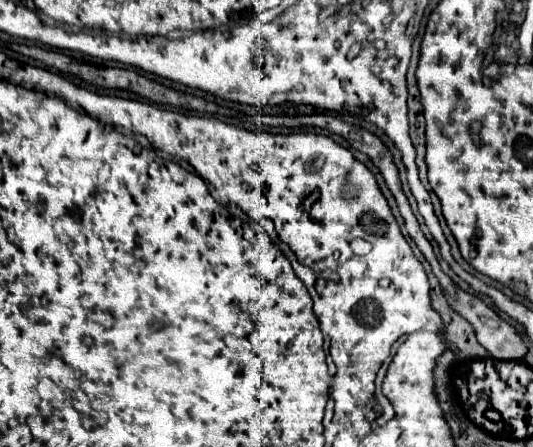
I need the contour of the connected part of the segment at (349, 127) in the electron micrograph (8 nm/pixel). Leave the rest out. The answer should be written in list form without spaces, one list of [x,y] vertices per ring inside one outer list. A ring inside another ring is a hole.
[[[313,114],[313,116],[303,116],[303,124],[309,124],[309,126],[319,126],[319,128],[329,128],[333,134],[341,134],[349,144],[351,144],[351,148],[355,148],[355,150],[359,150],[359,152],[363,152],[363,154],[367,154],[369,158],[371,158],[371,162],[379,168],[379,172],[383,174],[383,178],[385,178],[385,184],[389,186],[389,190],[391,190],[391,194],[395,196],[395,200],[397,200],[397,204],[399,204],[399,210],[401,210],[401,216],[403,216],[403,220],[405,220],[405,228],[407,228],[407,232],[409,232],[409,236],[417,242],[417,240],[421,240],[421,228],[419,228],[419,222],[417,222],[417,218],[415,218],[415,214],[413,214],[413,210],[411,210],[411,206],[409,206],[409,200],[405,198],[405,194],[403,194],[403,188],[401,188],[401,180],[399,180],[399,172],[397,172],[397,166],[393,164],[393,158],[391,158],[391,154],[389,154],[389,150],[387,150],[387,146],[375,136],[375,134],[371,134],[369,130],[365,130],[365,128],[359,128],[359,126],[353,126],[353,124],[345,124],[343,120],[339,120],[339,118],[333,118],[333,116],[325,116],[325,114]]]

